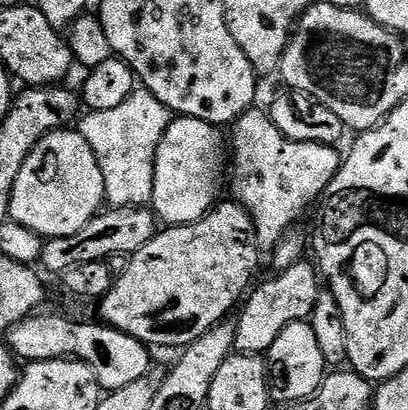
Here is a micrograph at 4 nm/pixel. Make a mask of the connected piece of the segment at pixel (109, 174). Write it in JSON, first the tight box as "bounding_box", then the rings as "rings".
{"bounding_box":[77,87,172,209],"rings":[[[139,87],[118,107],[110,111],[90,111],[86,116],[78,122],[77,129],[92,147],[100,164],[106,204],[116,209],[150,206],[154,191],[155,156],[162,136],[172,123],[171,110],[161,103],[161,99]]]}

